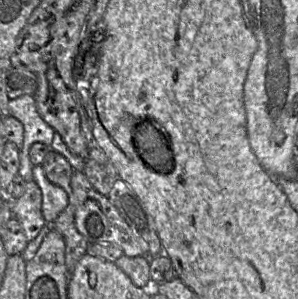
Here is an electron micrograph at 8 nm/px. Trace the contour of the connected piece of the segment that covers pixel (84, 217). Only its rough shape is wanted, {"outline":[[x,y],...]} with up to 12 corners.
{"outline":[[74,169],[75,226],[89,245],[148,257],[108,197]]}

